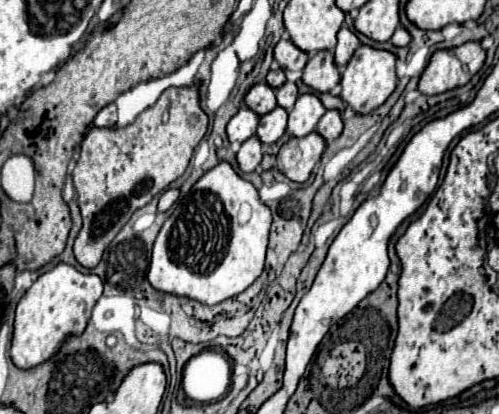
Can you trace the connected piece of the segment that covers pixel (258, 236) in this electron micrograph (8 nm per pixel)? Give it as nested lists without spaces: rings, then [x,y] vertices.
[[[219,163],[217,167],[207,171],[185,197],[177,201],[173,213],[163,223],[153,245],[147,279],[157,291],[171,293],[177,297],[189,297],[205,305],[217,305],[225,299],[243,293],[261,275],[269,227],[271,211],[267,205],[261,203],[257,189],[249,181],[241,179],[229,163]]]

